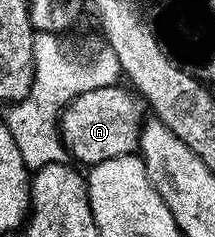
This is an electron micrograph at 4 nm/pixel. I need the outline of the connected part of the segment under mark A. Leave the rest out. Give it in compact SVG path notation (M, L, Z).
M115 84L92 88L69 102L60 115L60 133L67 155L75 163L83 162L86 168L112 160L116 156L133 154L138 150L138 137L142 135L148 107L142 95L125 85Z

